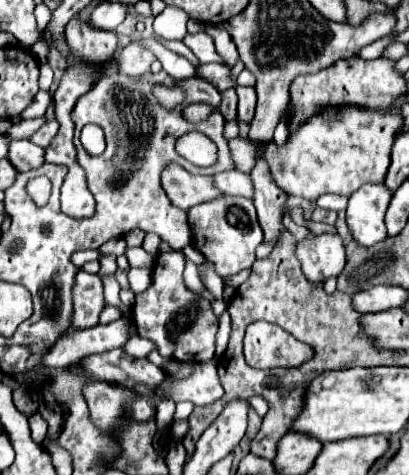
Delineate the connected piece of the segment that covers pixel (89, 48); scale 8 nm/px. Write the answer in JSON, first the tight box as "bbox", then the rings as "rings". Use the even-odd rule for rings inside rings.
{"bbox":[66,18,118,64],"rings":[[[72,18],[72,22],[66,26],[66,38],[74,54],[86,58],[88,64],[104,64],[118,48],[116,32],[90,26],[88,18]]]}

